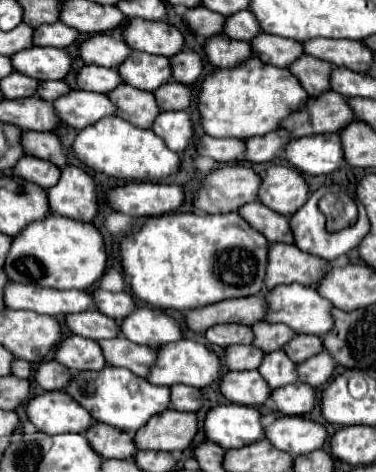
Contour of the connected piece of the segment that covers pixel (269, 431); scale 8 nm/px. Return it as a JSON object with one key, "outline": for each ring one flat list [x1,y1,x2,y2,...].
{"outline":[[278,417,274,423,264,427,264,437,280,451,294,455,304,455,320,449,328,435,320,423,302,417]]}

